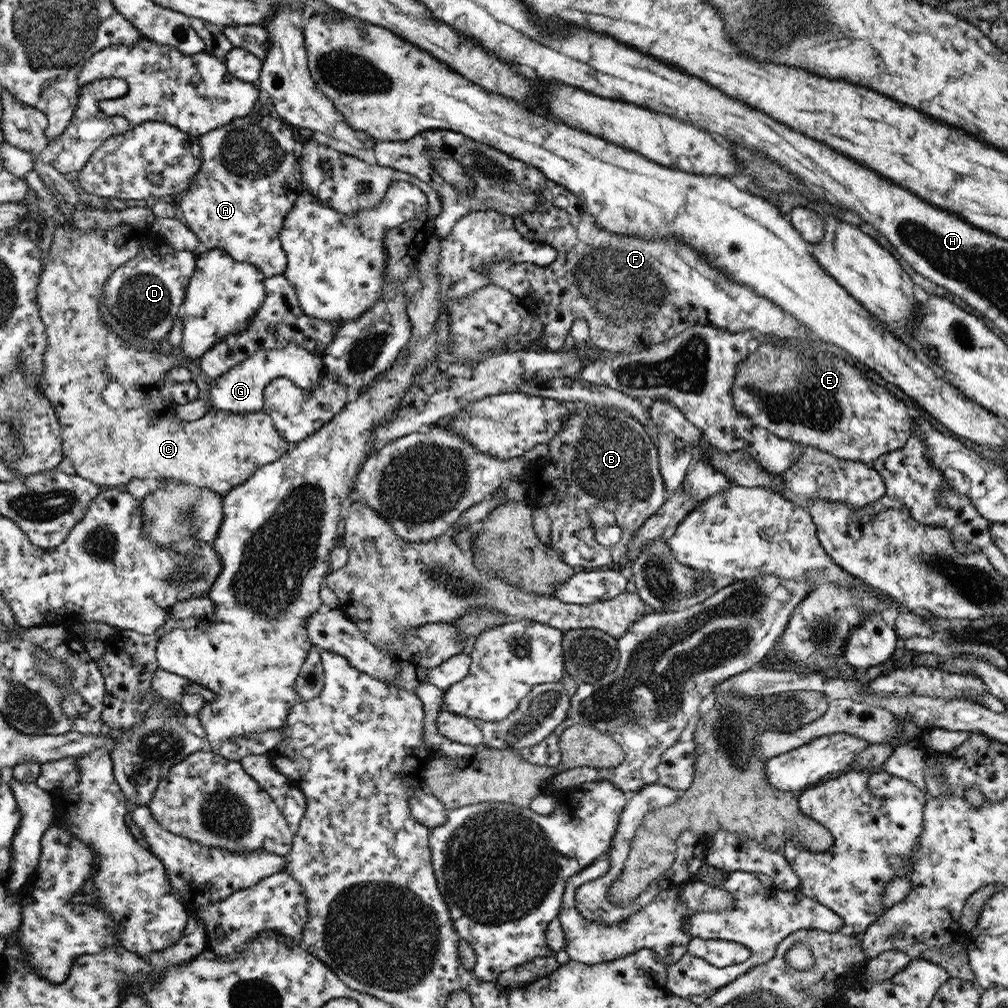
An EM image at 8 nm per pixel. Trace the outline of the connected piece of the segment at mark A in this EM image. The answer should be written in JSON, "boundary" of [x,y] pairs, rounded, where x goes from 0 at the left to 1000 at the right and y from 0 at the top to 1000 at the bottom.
{"boundary":[[[254,113],[235,117],[197,135],[201,163],[193,177],[190,177],[185,193],[179,198],[177,208],[181,208],[185,222],[194,232],[201,247],[222,247],[234,260],[257,265],[265,276],[282,272],[286,258],[281,241],[278,240],[278,230],[282,226],[282,216],[286,214],[298,191],[293,173],[298,134],[296,129],[280,119]]]}

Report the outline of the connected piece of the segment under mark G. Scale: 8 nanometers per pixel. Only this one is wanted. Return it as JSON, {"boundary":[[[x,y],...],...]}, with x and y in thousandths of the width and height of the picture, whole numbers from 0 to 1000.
{"boundary":[[[288,340],[278,347],[257,347],[245,358],[226,367],[220,374],[211,377],[208,385],[210,407],[222,407],[228,411],[248,411],[261,407],[261,390],[274,375],[286,375],[304,390],[310,390],[324,371],[319,351],[312,351],[296,340]]]}

